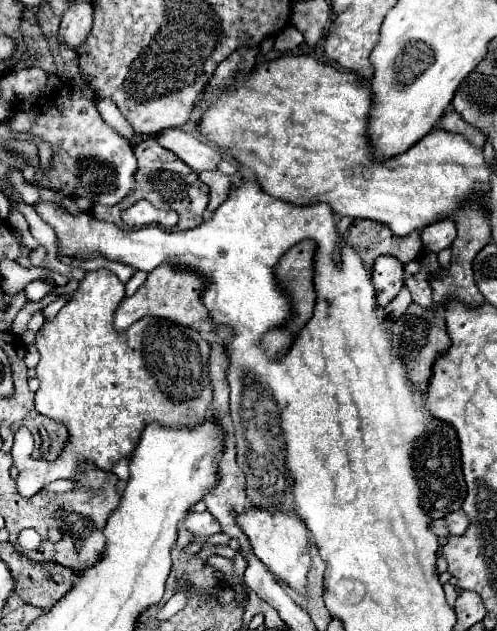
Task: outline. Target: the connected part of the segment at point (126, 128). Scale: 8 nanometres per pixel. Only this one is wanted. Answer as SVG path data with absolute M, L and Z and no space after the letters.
M99 98L97 102L95 102L95 106L97 106L97 112L101 114L101 118L113 128L113 130L117 130L123 138L127 138L127 140L131 140L133 138L133 128L129 126L129 122L121 116L121 112L119 112L119 108L115 106L115 102L111 100L111 98Z

